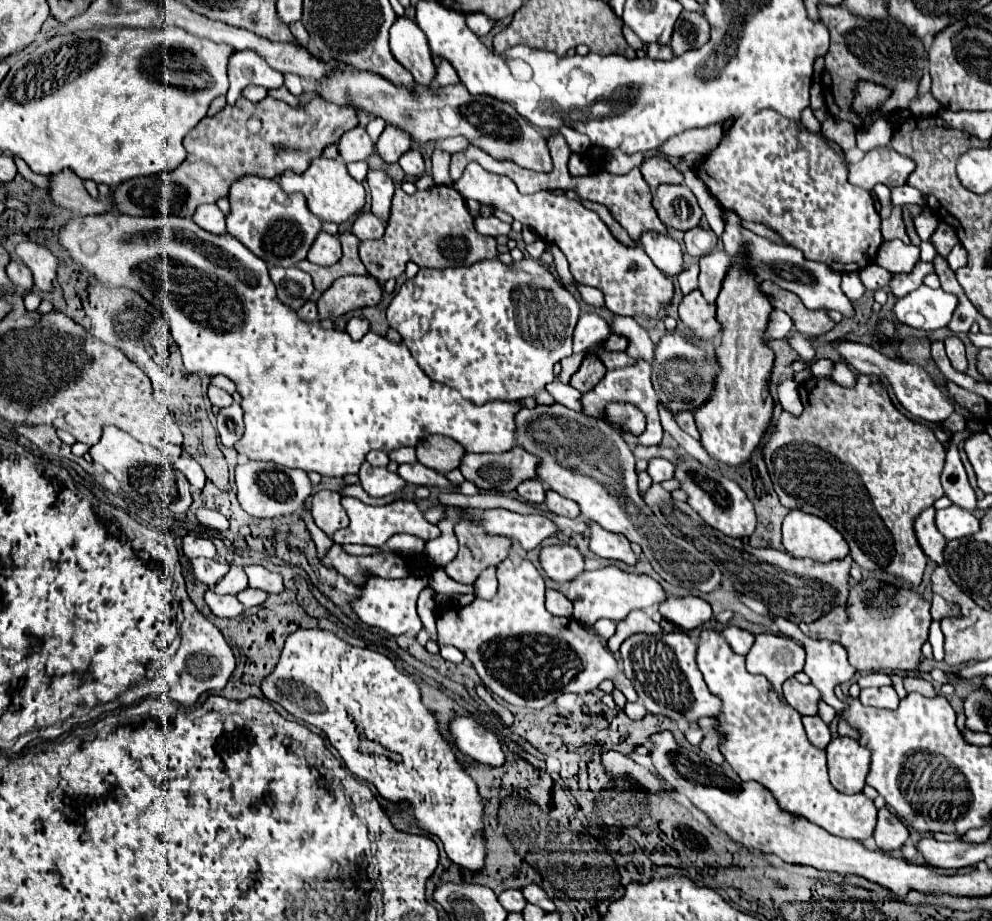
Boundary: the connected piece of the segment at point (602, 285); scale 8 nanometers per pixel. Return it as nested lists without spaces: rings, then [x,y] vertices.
[[[476,161],[468,163],[460,181],[454,183],[454,189],[464,195],[464,199],[474,199],[510,213],[522,225],[534,229],[544,241],[556,243],[570,263],[574,281],[600,289],[604,293],[606,307],[612,313],[656,319],[662,309],[672,305],[672,279],[658,271],[654,263],[650,263],[650,257],[642,251],[642,247],[628,247],[616,241],[600,217],[594,211],[582,207],[576,199],[568,199],[562,193],[550,191],[522,195],[510,177],[490,173]]]

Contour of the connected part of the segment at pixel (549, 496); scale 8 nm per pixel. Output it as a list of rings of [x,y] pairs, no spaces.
[[[548,489],[546,491],[546,507],[548,511],[556,513],[556,515],[564,515],[564,517],[570,517],[570,519],[576,519],[580,515],[580,507],[578,503],[574,503],[572,499],[566,499],[562,495],[558,495],[556,491]]]

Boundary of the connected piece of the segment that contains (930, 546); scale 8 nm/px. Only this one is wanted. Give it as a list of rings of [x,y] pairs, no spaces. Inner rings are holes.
[[[928,507],[926,511],[922,511],[922,515],[914,521],[914,529],[916,529],[918,541],[922,545],[922,551],[932,561],[936,561],[940,565],[942,563],[942,551],[944,551],[946,539],[944,539],[944,535],[938,531],[938,527],[934,523],[934,515],[936,515],[934,507]]]

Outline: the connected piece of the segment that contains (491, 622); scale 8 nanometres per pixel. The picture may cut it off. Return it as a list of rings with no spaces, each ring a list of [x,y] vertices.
[[[504,559],[496,565],[496,577],[498,593],[494,599],[474,599],[470,605],[464,607],[458,603],[440,607],[440,619],[436,619],[438,645],[452,645],[460,649],[466,655],[466,659],[470,659],[470,663],[474,665],[482,683],[510,705],[542,709],[550,705],[560,693],[588,693],[606,679],[612,681],[616,689],[620,689],[626,695],[628,701],[636,701],[636,691],[630,679],[624,675],[622,669],[618,669],[616,659],[606,647],[602,647],[598,635],[592,629],[582,627],[574,617],[556,617],[546,611],[544,579],[528,559],[522,559],[518,563],[514,563],[512,559]]]

